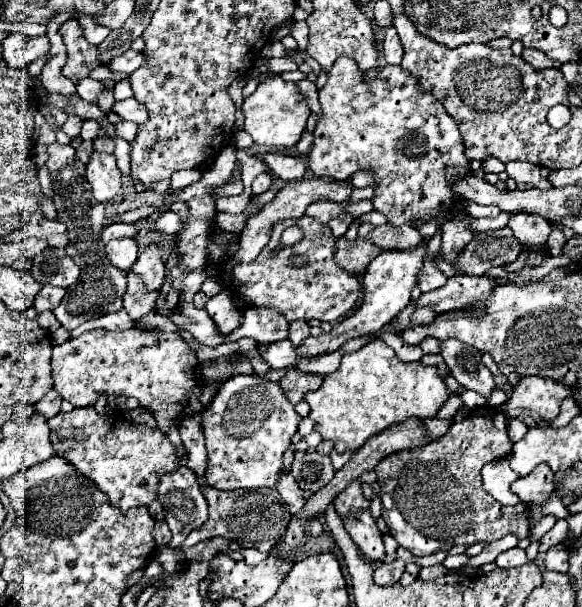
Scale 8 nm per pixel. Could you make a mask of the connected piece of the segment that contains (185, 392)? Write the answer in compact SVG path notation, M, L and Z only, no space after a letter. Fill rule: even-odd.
M133 326L123 332L91 330L65 344L53 346L51 376L55 390L69 400L75 408L93 406L101 394L105 396L133 396L143 408L147 408L163 434L169 432L171 424L199 414L205 406L201 404L201 386L195 380L197 356L189 342L179 332L143 330Z

